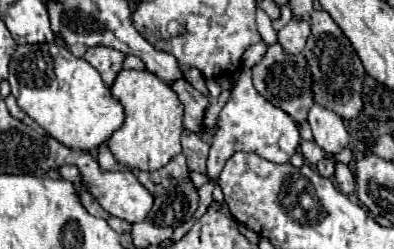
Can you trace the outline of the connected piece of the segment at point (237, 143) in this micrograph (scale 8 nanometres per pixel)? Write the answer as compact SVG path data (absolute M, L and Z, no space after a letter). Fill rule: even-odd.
M242 68L240 72L234 74L234 88L230 92L228 102L222 106L216 122L216 130L212 136L212 146L210 146L210 156L208 156L208 176L214 178L222 172L226 160L234 152L256 152L258 156L284 164L290 160L290 156L296 152L298 142L300 142L300 132L298 124L286 114L280 112L280 108L268 104L252 86L252 76L250 68Z

